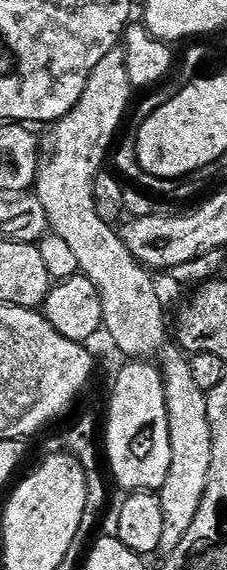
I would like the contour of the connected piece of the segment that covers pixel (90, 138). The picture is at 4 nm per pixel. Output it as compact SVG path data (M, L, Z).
M118 47L109 50L109 54L105 54L105 58L101 58L101 62L97 62L97 70L93 70L93 74L89 74L85 94L81 94L77 106L73 106L71 113L61 117L54 125L55 133L51 136L51 153L48 156L46 153L45 162L40 163L33 192L39 197L41 206L45 206L50 231L54 235L65 238L65 243L73 250L73 254L77 254L80 273L90 278L93 286L97 286L103 307L103 328L111 335L112 342L132 361L157 361L157 367L163 377L167 417L169 418L169 446L171 447L169 474L165 478L162 488L157 492L165 514L165 532L161 534L160 549L170 550L177 546L177 542L181 540L201 506L211 461L211 431L207 418L207 393L197 390L197 385L193 382L190 359L176 347L169 335L169 320L167 324L167 316L163 313L163 300L159 297L154 282L151 281L152 273L142 264L136 262L130 250L125 246L122 235L112 225L101 222L93 202L93 182L97 178L97 174L104 171L103 159L106 158L107 151L110 150L111 143L115 140L115 131L118 130L119 123L122 122L123 115L126 114L127 107L131 104L131 93L133 93L133 87L129 72L126 70L124 49Z

